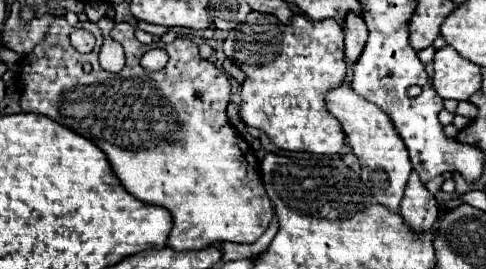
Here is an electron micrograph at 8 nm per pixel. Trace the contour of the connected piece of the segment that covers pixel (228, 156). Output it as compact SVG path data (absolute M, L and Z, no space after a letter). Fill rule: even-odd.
M58 16L58 18L50 24L50 28L48 28L44 40L32 50L32 54L26 54L26 56L20 60L20 64L18 64L16 82L18 82L18 88L20 88L20 96L22 96L22 98L20 98L22 110L24 110L24 112L40 112L40 114L44 114L44 116L56 120L58 124L62 124L62 126L66 126L66 128L78 132L80 136L88 138L90 142L94 142L94 144L108 156L114 174L118 176L118 180L122 182L122 186L124 186L132 196L140 198L140 200L146 202L146 204L158 204L158 206L168 208L168 210L172 212L172 218L174 218L174 226L172 226L172 232L170 232L170 238L168 238L170 248L174 248L174 250L178 250L178 252L188 252L188 250L202 250L202 248L208 248L208 246L212 246L212 244L216 244L216 242L236 242L236 244L252 244L252 242L256 242L256 240L266 232L268 224L270 224L270 220L272 220L272 216L274 216L274 210L272 210L270 198L266 196L264 184L262 184L262 180L260 180L260 164L258 164L258 160L256 160L254 150L250 148L250 144L248 144L248 142L230 126L230 122L228 122L228 116L226 116L226 106L228 106L228 100L230 100L230 80L228 80L228 76L226 76L222 70L218 70L212 62L204 60L204 58L200 56L200 52L198 52L198 46L196 46L192 40L176 38L176 40L170 42L170 44L152 42L152 44L148 46L148 44L142 44L142 42L134 36L134 26L128 24L128 22L116 24L116 26L112 28L112 32L110 32L110 36L112 36L114 40L118 40L118 42L124 46L124 50L126 50L126 66L124 66L124 70L118 72L118 74L110 74L110 72L102 70L102 66L98 64L98 52L100 52L100 46L102 46L102 32L100 32L98 24L94 24L94 22L78 22L74 28L84 28L84 30L88 30L88 32L94 34L94 38L96 38L94 50L92 50L90 54L80 54L76 48L72 48L72 44L70 44L72 26L66 22L66 18ZM150 48L164 48L164 50L168 52L168 56L170 56L168 66L164 66L160 72L154 72L154 74L146 72L146 70L140 66L140 58L142 58L144 52L150 50ZM84 62L90 62L90 64L94 66L94 70L92 70L90 74L84 74L84 72L82 72L82 64L84 64Z

